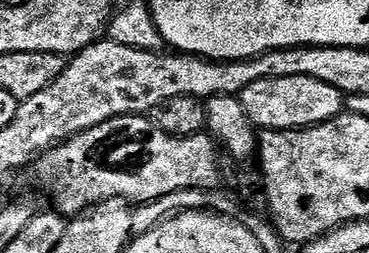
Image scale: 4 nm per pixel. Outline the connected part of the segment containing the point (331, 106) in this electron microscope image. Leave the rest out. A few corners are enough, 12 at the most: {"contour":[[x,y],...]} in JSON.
{"contour":[[314,77],[254,81],[238,98],[252,126],[330,121],[344,92]]}

